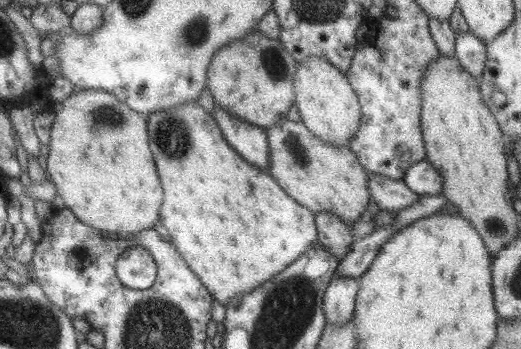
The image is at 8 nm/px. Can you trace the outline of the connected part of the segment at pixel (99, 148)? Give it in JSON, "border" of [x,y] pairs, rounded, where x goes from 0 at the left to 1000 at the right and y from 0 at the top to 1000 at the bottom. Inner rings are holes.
{"border":[[[148,255],[146,264],[134,269],[123,284],[113,307],[104,315],[104,335],[96,364],[94,433],[88,456],[86,499],[96,504],[96,521],[104,530],[106,550],[113,556],[131,602],[142,610],[152,636],[165,642],[173,653],[184,653],[192,665],[200,665],[203,676],[215,685],[251,685],[257,668],[274,665],[296,653],[305,633],[303,605],[311,585],[313,556],[311,536],[296,476],[290,430],[284,424],[284,395],[280,395],[280,350],[269,338],[269,327],[253,321],[242,309],[242,298],[230,292],[223,278],[190,258]]]}

